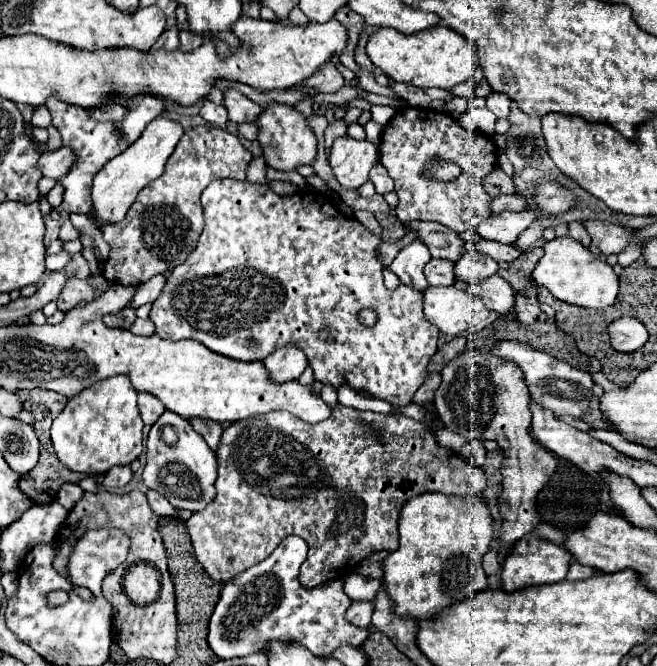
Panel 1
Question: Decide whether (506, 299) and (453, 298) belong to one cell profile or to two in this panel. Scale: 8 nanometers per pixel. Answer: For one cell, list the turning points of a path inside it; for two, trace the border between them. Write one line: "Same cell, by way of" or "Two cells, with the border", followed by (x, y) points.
Two cells, with the border (459, 286), (461, 288), (464, 288), (470, 295), (480, 296), (480, 299), (485, 303), (485, 308), (488, 308), (493, 314)

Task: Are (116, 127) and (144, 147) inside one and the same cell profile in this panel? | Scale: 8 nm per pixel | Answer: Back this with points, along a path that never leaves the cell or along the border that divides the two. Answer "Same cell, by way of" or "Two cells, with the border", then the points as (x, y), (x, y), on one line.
Two cells, with the border (94, 179), (98, 171), (110, 159), (128, 149), (132, 143), (135, 143), (140, 138), (144, 129), (156, 117), (164, 114)

